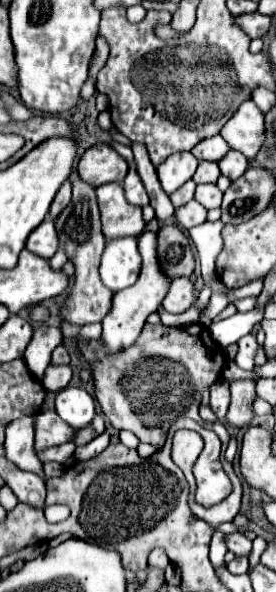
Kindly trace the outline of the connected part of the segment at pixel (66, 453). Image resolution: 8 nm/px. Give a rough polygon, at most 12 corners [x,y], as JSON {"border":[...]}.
{"border":[[65,443],[39,451],[39,459],[65,463],[73,457],[75,445]]}

